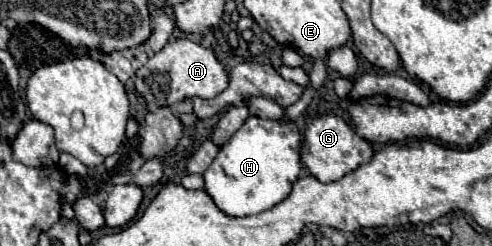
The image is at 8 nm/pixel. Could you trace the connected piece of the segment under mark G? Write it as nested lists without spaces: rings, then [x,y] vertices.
[[[334,114],[320,116],[320,118],[312,120],[304,130],[302,162],[310,170],[310,174],[316,176],[320,182],[336,182],[336,180],[340,180],[342,176],[350,174],[358,166],[370,162],[372,154],[374,154],[372,144],[368,144],[364,138],[356,136],[350,130],[350,126],[342,118],[338,118]]]

